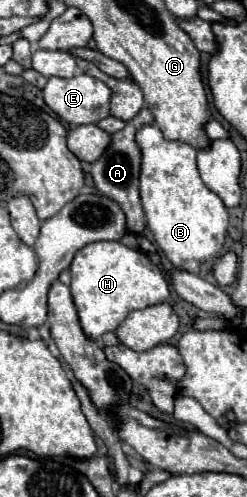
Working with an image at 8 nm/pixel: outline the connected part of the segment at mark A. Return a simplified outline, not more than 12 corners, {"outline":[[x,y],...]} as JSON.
{"outline":[[148,108],[112,134],[90,168],[98,194],[120,204],[126,228],[146,228],[142,154],[134,136],[154,124]]}

